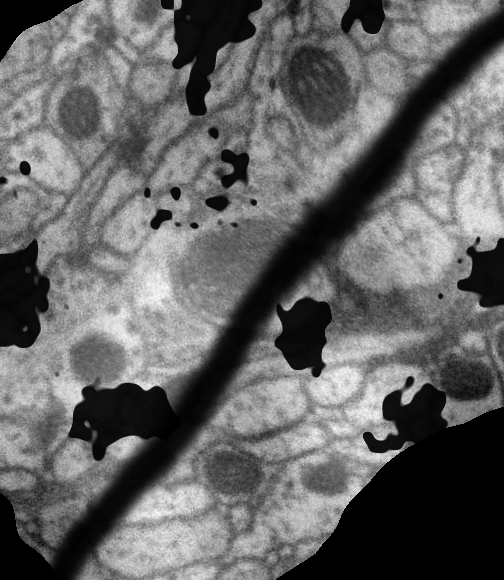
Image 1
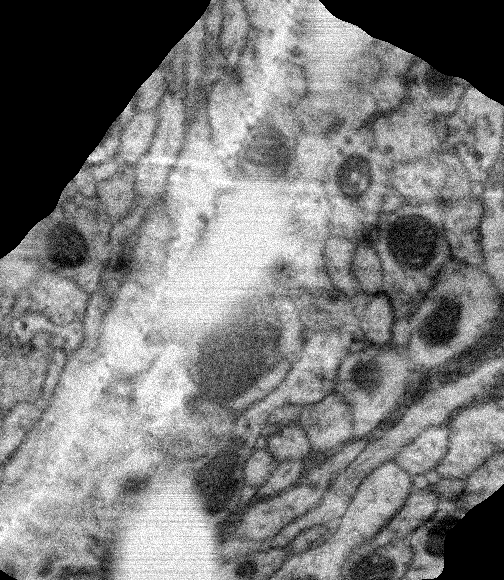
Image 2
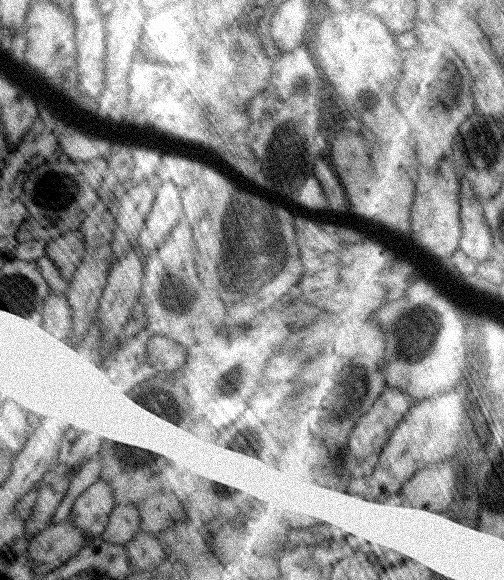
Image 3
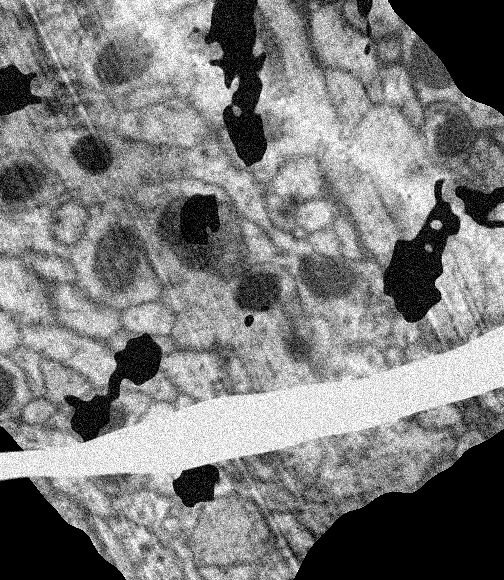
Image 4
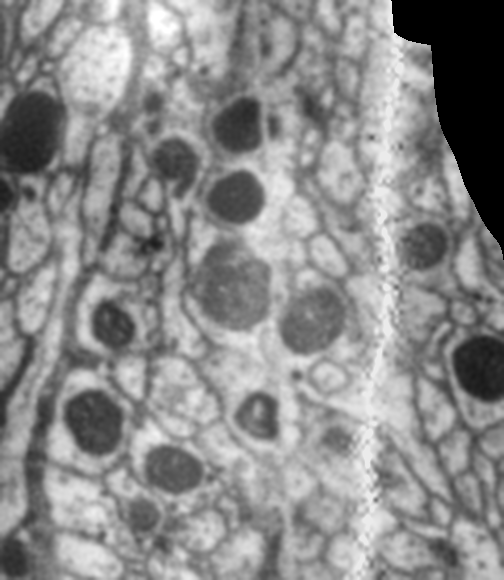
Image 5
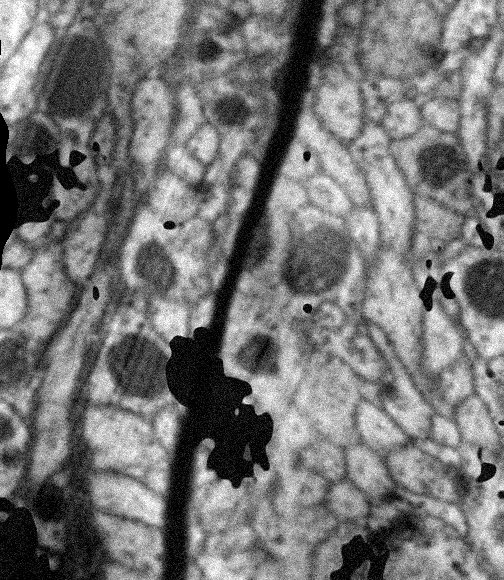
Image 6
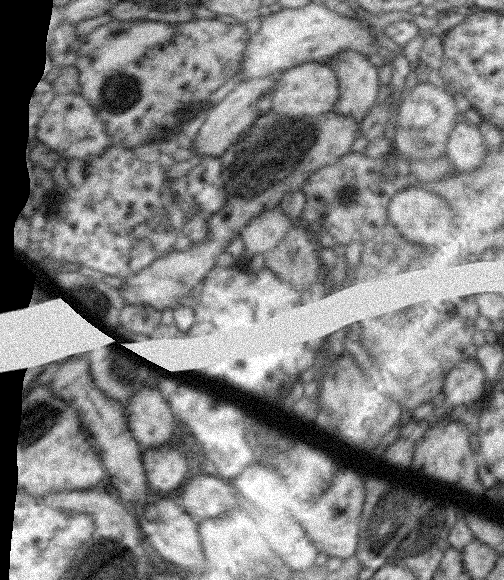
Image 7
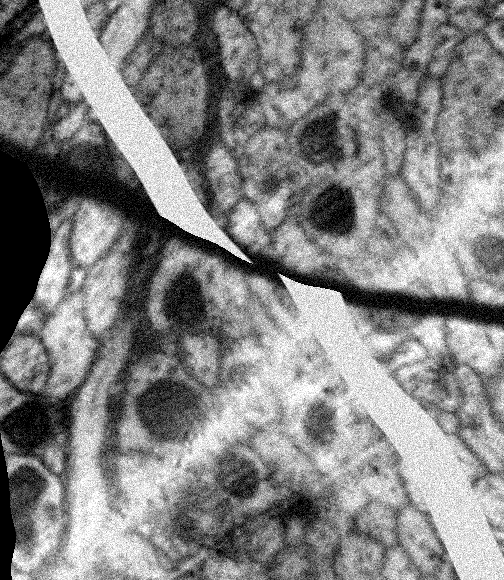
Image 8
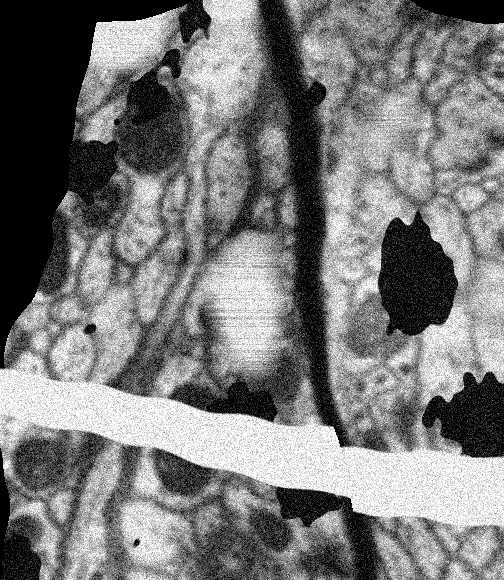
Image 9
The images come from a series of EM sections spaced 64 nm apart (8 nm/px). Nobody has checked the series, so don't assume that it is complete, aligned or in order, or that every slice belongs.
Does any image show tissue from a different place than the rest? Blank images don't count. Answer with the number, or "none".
7

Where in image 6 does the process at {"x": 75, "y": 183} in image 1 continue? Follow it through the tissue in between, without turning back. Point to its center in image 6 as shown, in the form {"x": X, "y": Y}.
{"x": 403, "y": 119}

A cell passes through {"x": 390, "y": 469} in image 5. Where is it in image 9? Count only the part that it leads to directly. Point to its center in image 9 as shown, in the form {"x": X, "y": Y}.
{"x": 413, "y": 535}

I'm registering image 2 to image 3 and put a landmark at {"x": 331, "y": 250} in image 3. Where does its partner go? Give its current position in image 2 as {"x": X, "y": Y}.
{"x": 310, "y": 388}

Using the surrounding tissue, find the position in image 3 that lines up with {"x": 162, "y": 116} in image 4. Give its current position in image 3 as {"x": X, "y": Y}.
{"x": 322, "y": 344}

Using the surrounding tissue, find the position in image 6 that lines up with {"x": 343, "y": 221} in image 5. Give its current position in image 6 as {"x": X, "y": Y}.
{"x": 345, "y": 165}

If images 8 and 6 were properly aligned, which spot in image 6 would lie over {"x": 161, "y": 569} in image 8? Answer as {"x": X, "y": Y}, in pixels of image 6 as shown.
{"x": 155, "y": 508}

